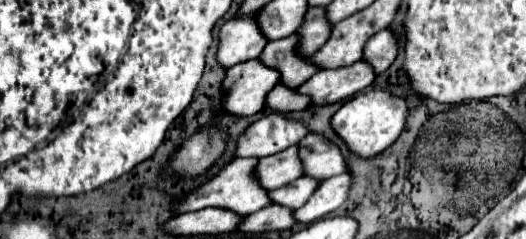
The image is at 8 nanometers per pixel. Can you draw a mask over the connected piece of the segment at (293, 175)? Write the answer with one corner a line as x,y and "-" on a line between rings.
290,146
278,154
262,158
256,174
266,190
276,190
278,186
286,186
298,180
304,176
302,160
298,158
298,146

